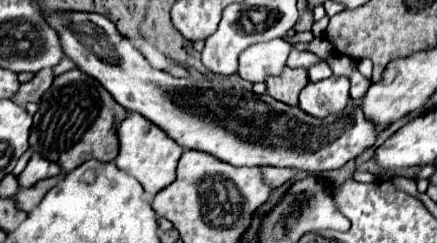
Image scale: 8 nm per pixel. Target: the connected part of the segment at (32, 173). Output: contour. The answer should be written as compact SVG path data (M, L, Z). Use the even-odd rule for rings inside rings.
M33 153L31 159L29 159L29 163L27 163L27 167L25 167L23 173L19 175L19 187L21 187L21 189L29 189L29 185L35 185L35 183L41 181L41 179L59 175L59 171L61 171L61 169L59 169L53 161L41 157L39 153Z

